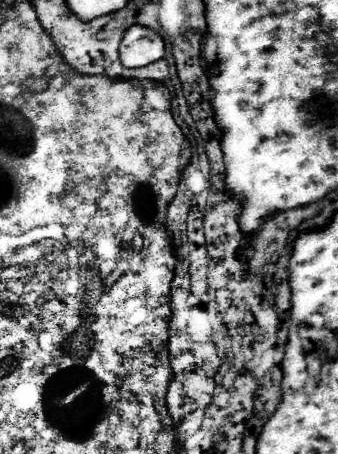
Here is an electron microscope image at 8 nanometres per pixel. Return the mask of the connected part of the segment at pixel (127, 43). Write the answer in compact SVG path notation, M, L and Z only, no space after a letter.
M132 25L120 41L120 61L124 67L144 67L164 57L162 37L144 27Z

